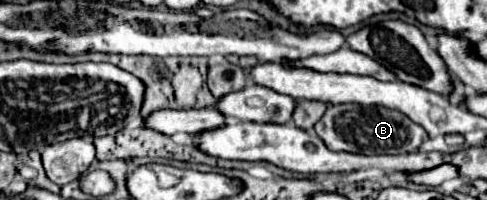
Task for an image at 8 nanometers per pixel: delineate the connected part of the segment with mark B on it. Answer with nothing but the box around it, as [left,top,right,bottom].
[315,104,427,154]

